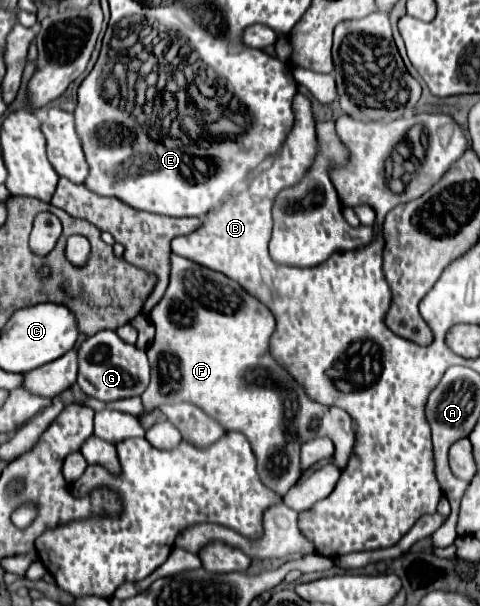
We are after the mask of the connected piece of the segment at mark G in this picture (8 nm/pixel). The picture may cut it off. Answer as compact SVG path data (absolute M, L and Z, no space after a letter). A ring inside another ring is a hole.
M104 329L86 337L78 347L78 385L80 389L100 401L116 401L124 397L142 395L150 381L150 365L146 351L124 343L114 331Z

